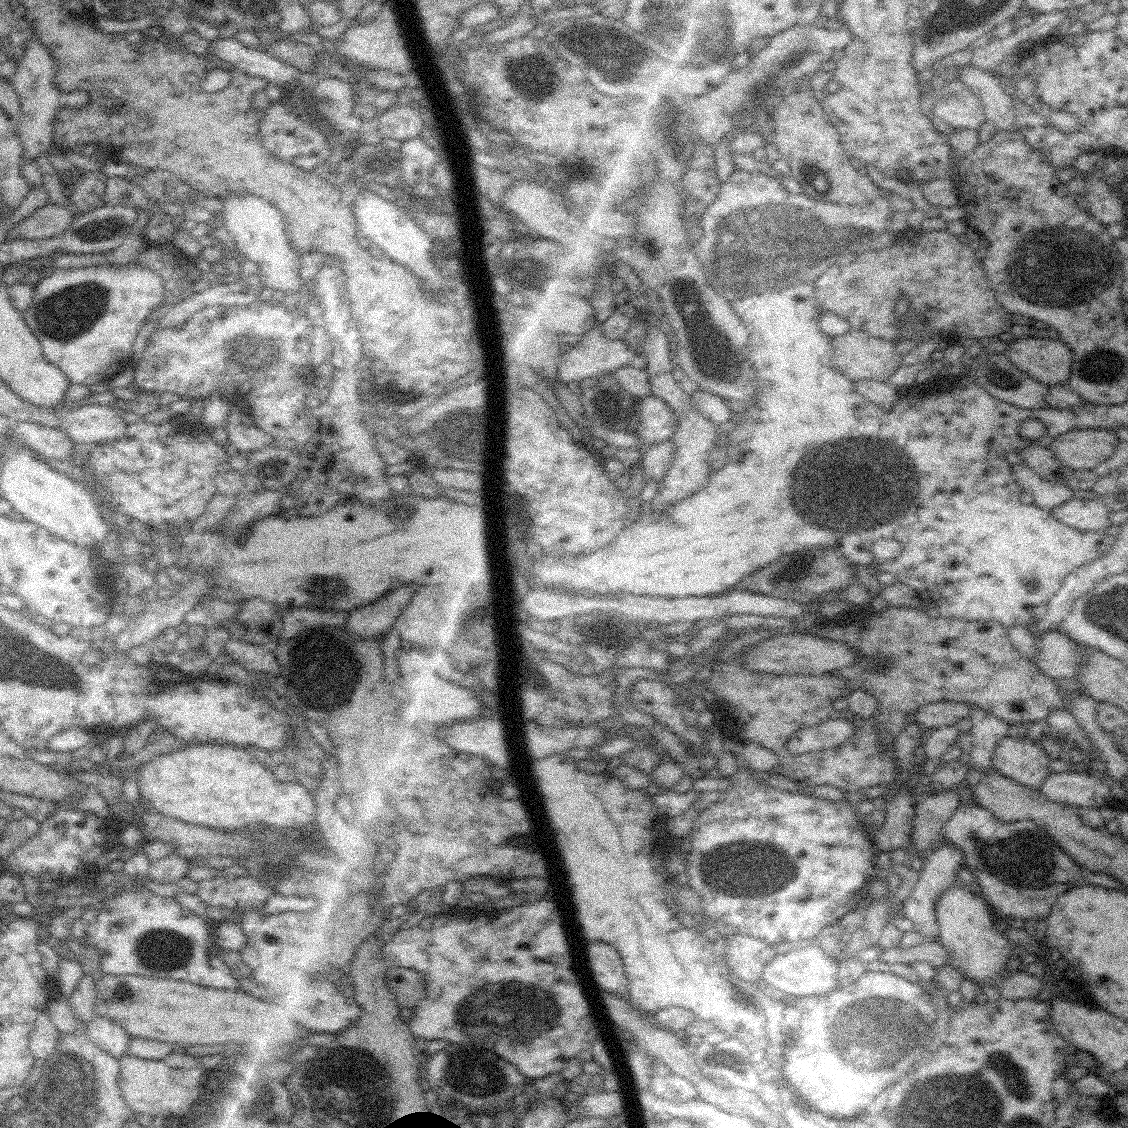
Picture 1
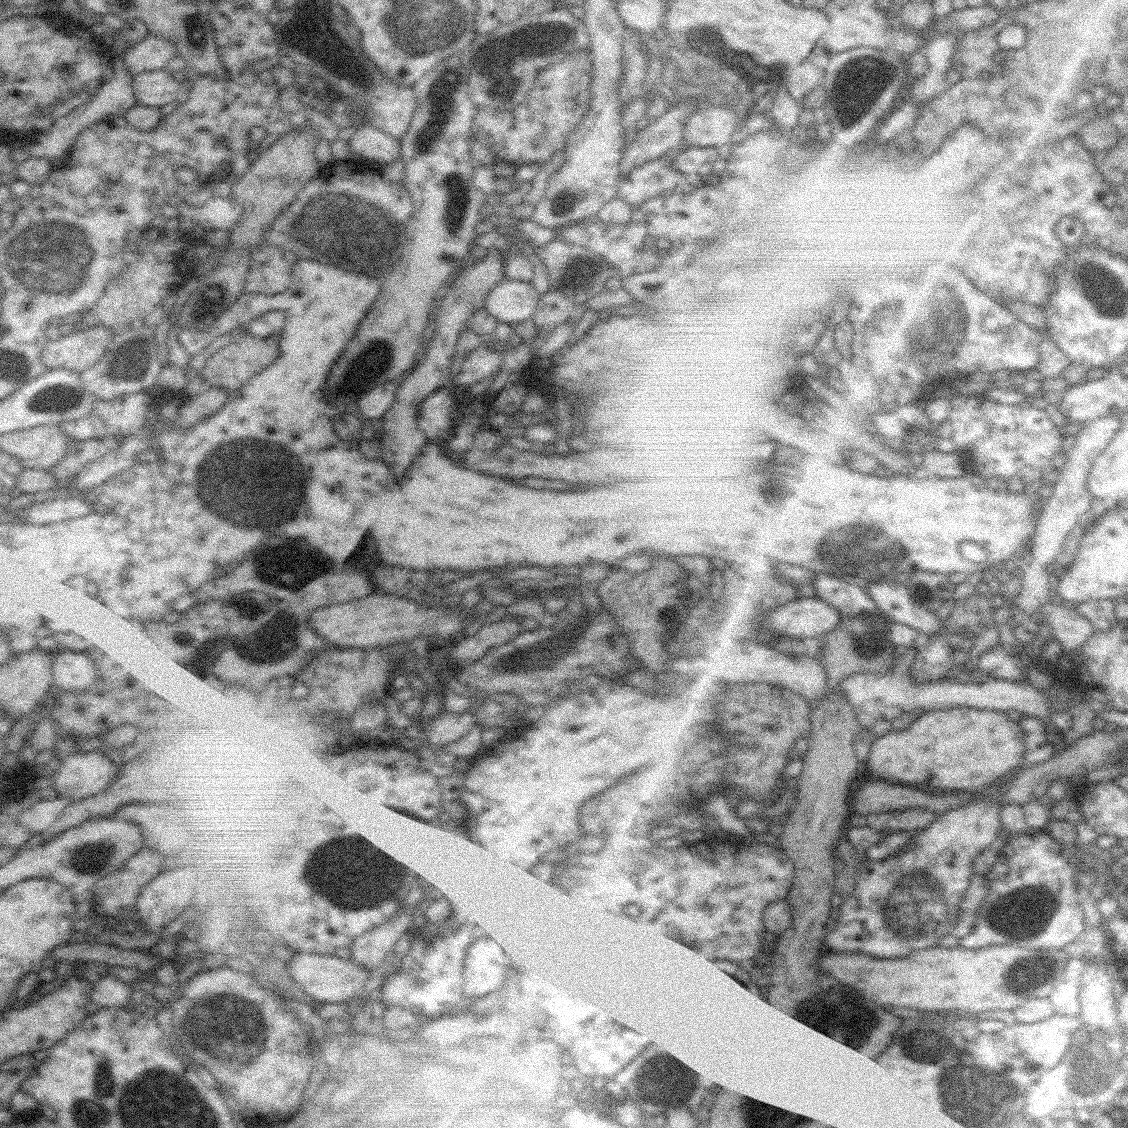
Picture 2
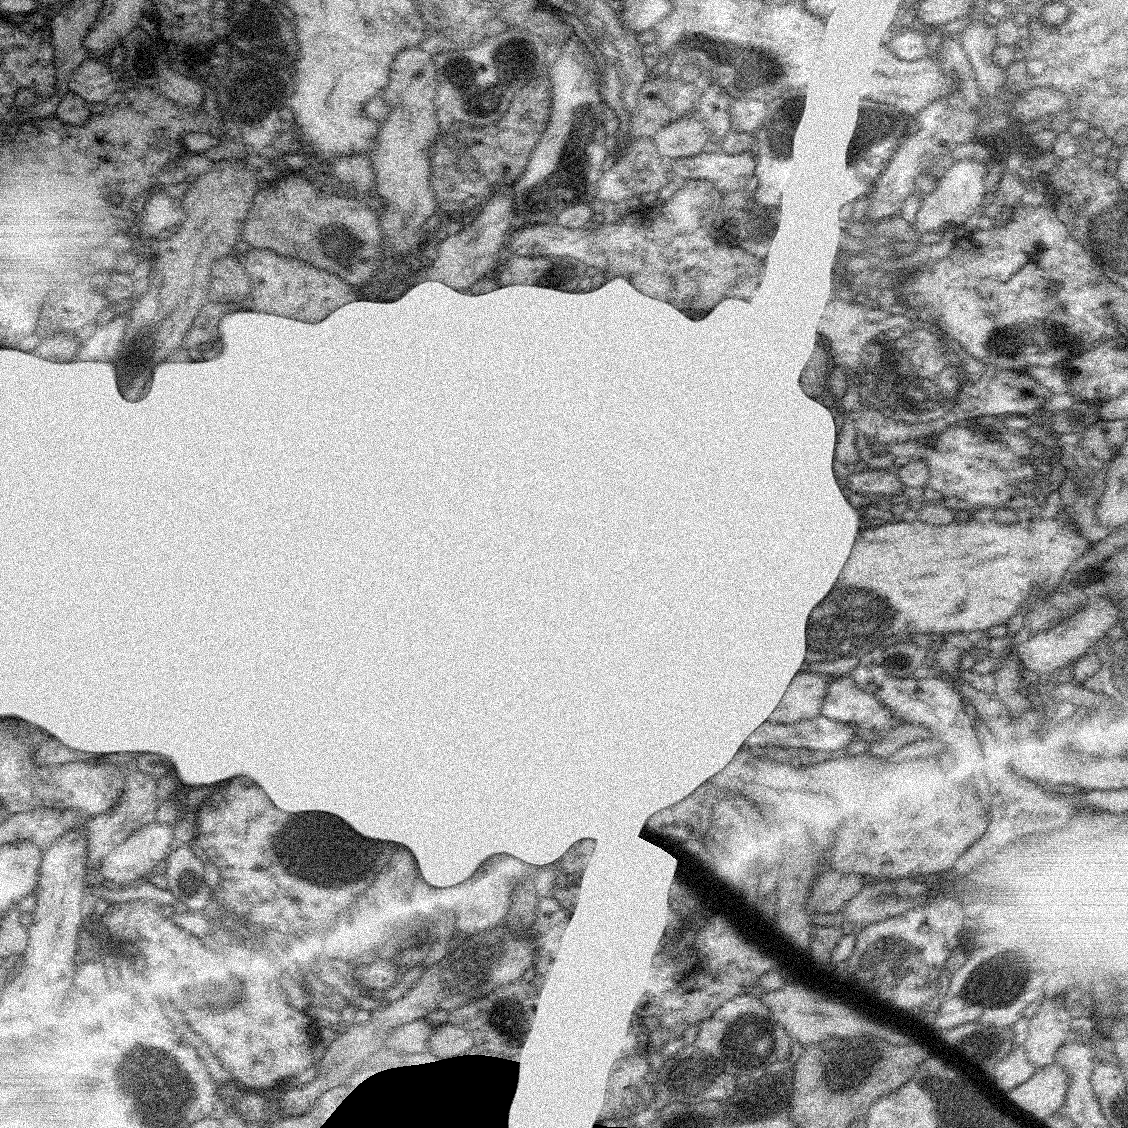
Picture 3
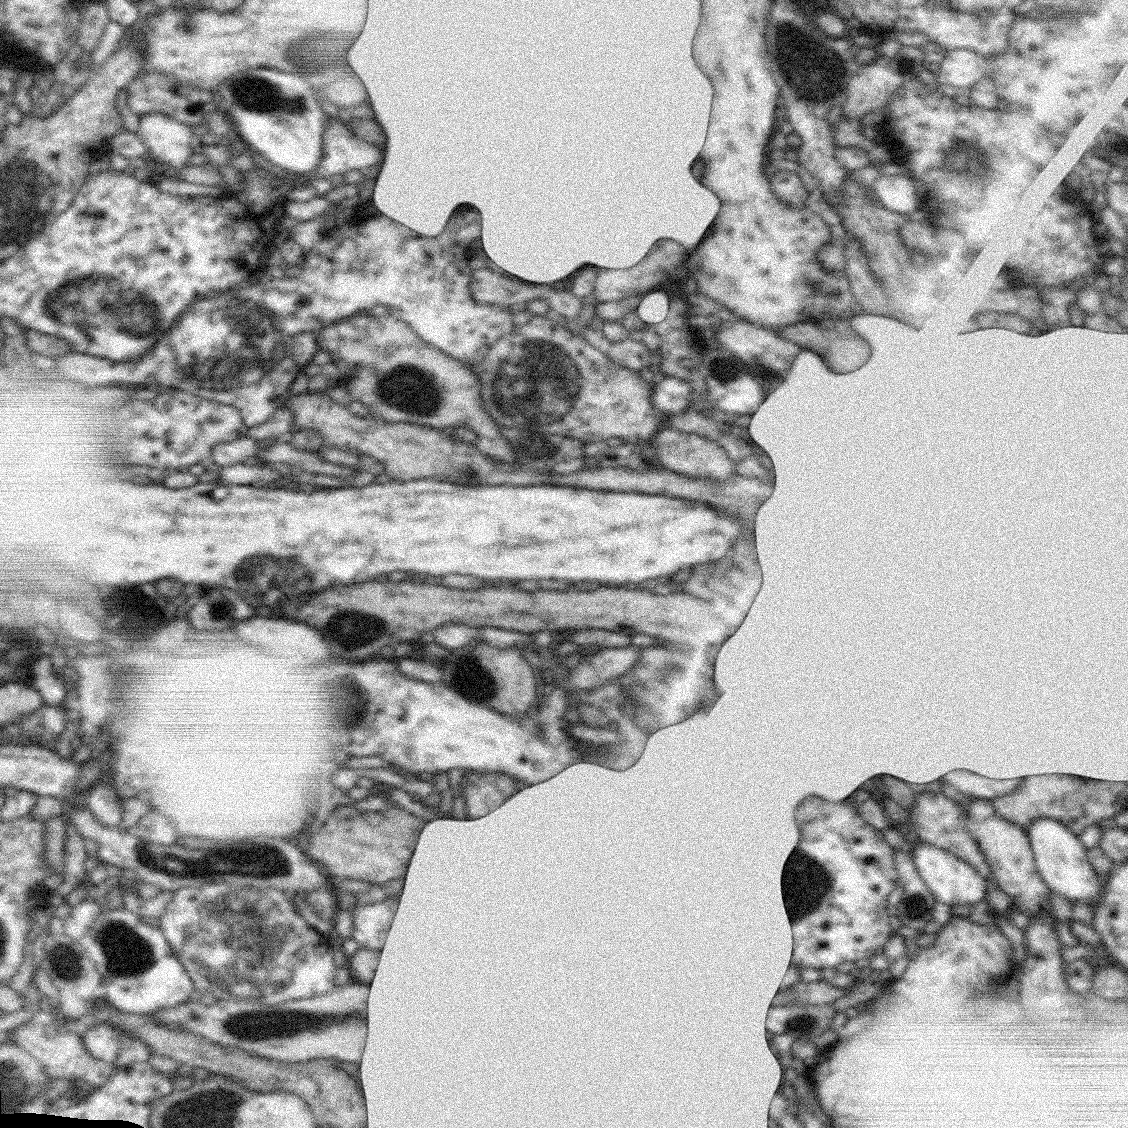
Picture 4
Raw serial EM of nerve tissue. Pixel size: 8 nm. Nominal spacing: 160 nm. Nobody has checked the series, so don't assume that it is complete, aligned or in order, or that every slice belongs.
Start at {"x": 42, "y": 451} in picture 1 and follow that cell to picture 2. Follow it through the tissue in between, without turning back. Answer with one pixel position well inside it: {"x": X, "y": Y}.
{"x": 1072, "y": 500}

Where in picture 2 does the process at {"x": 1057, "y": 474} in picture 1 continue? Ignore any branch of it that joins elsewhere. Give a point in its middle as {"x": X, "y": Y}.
{"x": 81, "y": 453}

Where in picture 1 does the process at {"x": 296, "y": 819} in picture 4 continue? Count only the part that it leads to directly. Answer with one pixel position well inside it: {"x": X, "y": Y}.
{"x": 214, "y": 786}

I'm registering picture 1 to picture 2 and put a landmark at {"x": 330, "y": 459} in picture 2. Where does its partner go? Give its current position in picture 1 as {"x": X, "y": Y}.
{"x": 766, "y": 466}

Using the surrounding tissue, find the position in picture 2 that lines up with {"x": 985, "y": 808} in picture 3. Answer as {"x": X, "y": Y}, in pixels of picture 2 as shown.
{"x": 1009, "y": 740}

